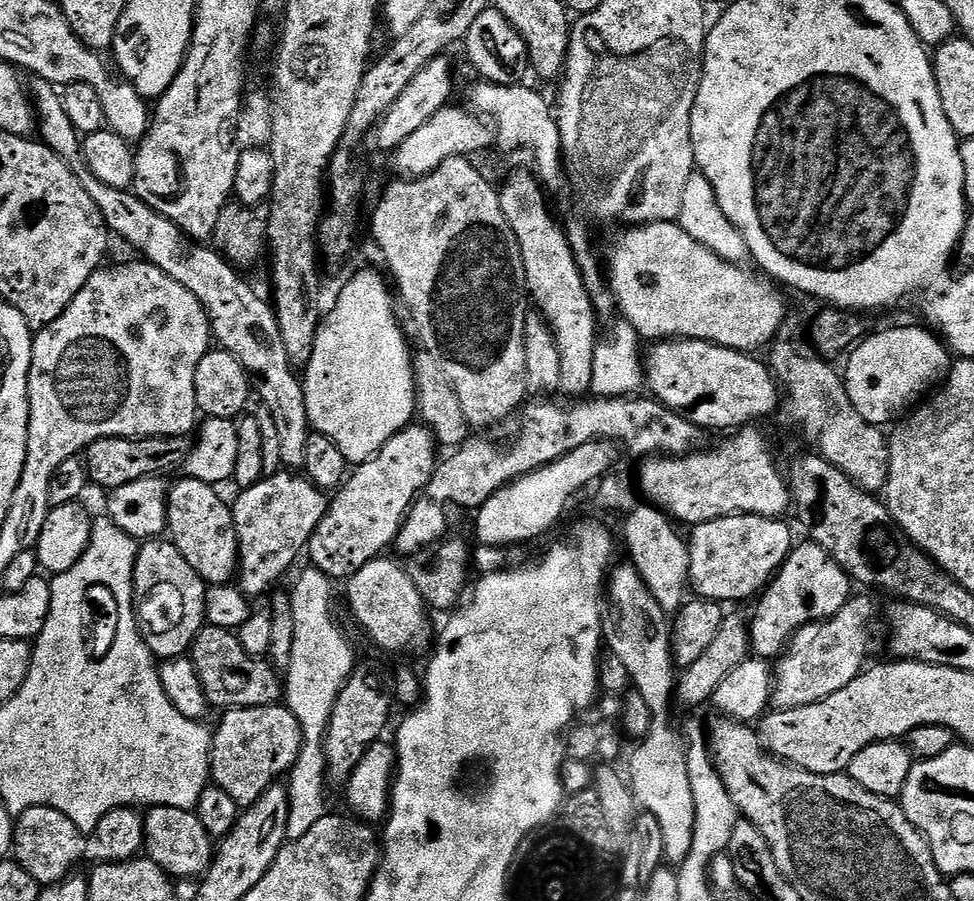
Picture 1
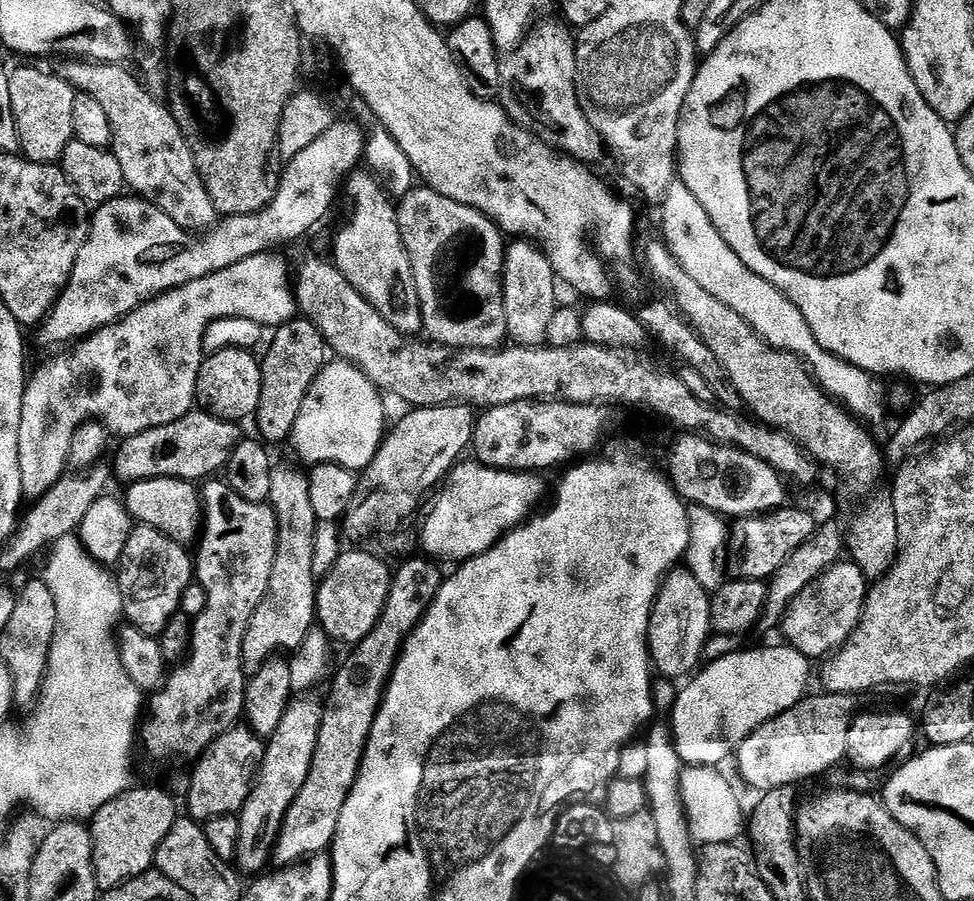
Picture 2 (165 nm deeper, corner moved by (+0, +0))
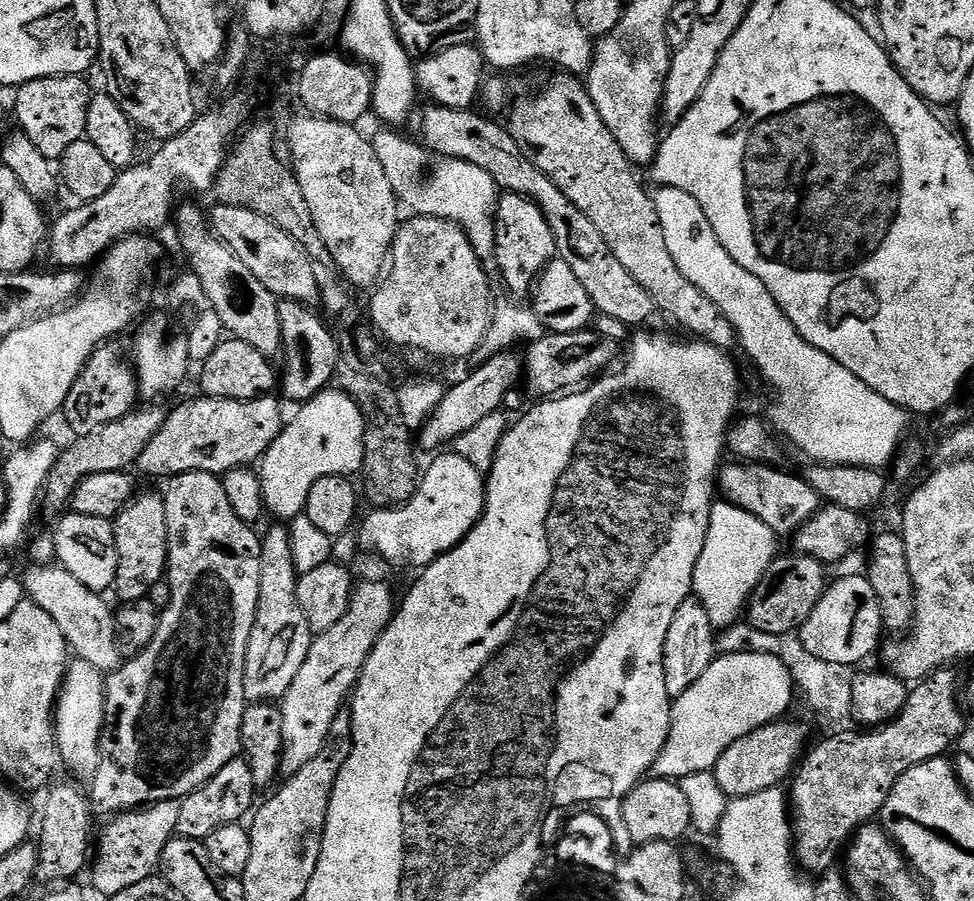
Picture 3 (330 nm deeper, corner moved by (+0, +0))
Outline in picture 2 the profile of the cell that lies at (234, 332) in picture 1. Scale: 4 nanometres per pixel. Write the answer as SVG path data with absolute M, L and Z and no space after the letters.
M284 464L272 469L272 494L270 503L276 511L278 537L274 570L270 574L270 586L250 618L246 638L242 642L242 662L245 677L258 674L272 656L283 653L283 648L295 650L304 645L304 640L317 623L316 593L318 578L314 574L314 534L317 518L310 502L308 472Z

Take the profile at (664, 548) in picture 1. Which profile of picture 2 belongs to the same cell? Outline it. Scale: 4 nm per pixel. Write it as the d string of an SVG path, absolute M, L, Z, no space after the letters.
M675 568L665 576L648 627L649 657L657 673L665 679L689 677L701 665L704 646L712 634L710 600L709 589L700 584L688 569Z

